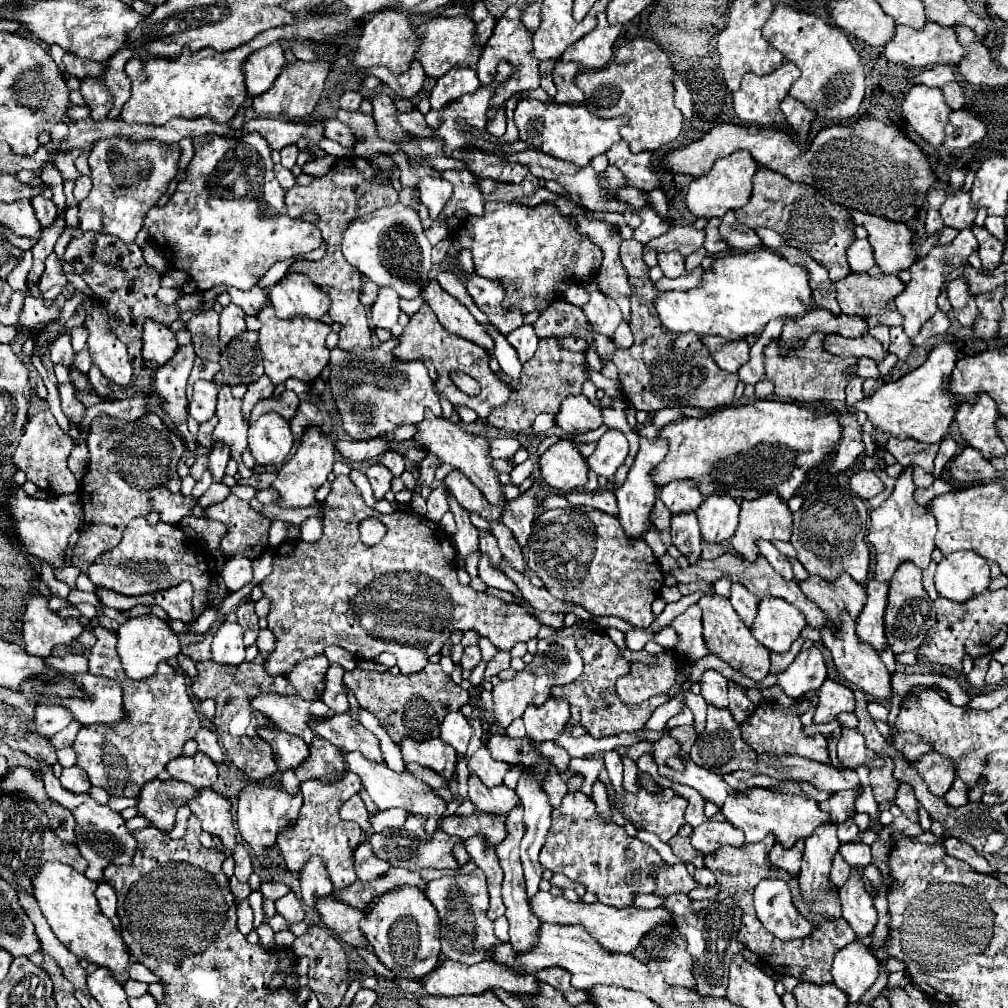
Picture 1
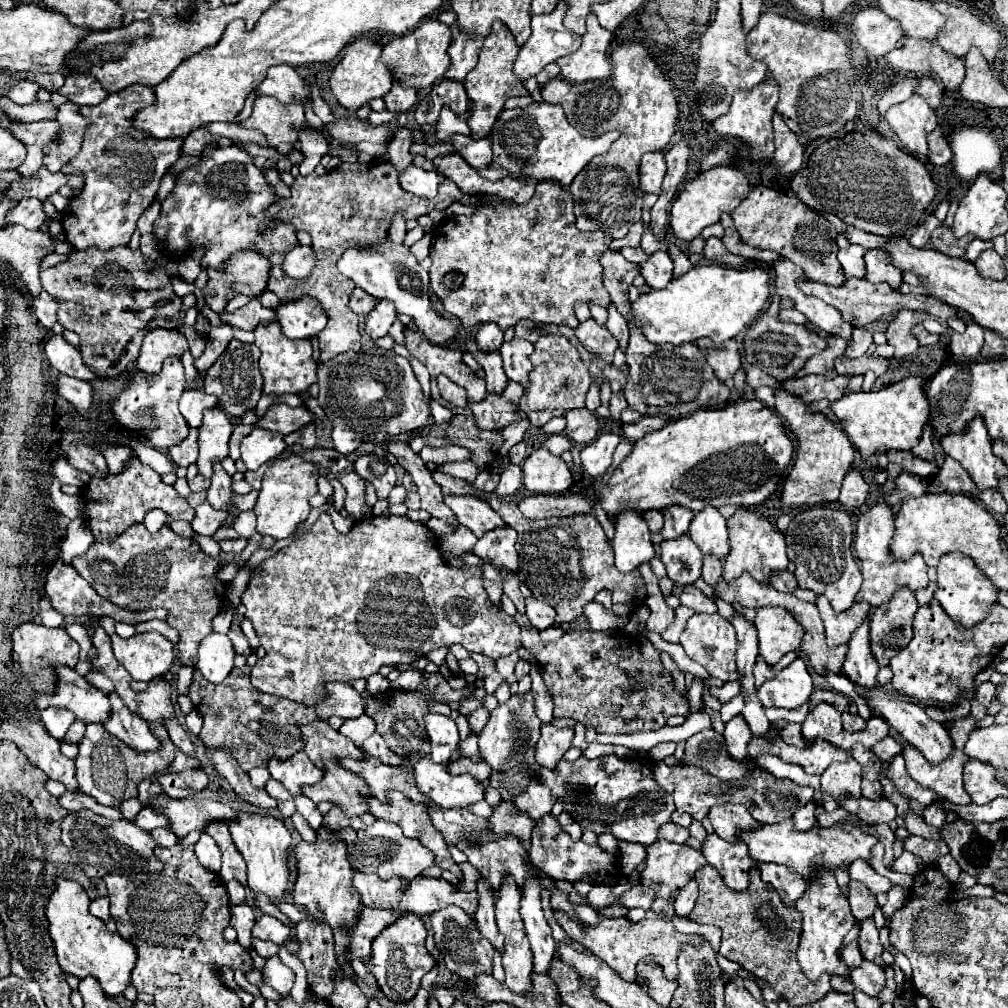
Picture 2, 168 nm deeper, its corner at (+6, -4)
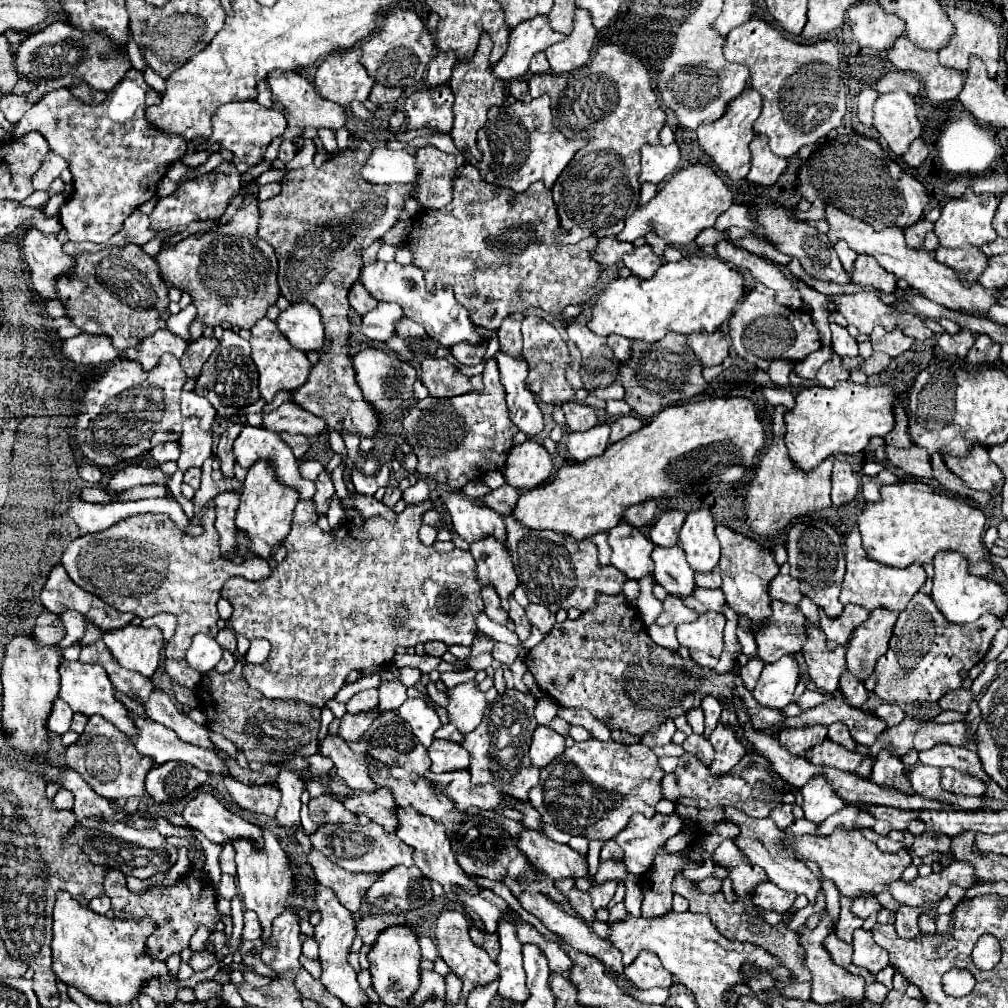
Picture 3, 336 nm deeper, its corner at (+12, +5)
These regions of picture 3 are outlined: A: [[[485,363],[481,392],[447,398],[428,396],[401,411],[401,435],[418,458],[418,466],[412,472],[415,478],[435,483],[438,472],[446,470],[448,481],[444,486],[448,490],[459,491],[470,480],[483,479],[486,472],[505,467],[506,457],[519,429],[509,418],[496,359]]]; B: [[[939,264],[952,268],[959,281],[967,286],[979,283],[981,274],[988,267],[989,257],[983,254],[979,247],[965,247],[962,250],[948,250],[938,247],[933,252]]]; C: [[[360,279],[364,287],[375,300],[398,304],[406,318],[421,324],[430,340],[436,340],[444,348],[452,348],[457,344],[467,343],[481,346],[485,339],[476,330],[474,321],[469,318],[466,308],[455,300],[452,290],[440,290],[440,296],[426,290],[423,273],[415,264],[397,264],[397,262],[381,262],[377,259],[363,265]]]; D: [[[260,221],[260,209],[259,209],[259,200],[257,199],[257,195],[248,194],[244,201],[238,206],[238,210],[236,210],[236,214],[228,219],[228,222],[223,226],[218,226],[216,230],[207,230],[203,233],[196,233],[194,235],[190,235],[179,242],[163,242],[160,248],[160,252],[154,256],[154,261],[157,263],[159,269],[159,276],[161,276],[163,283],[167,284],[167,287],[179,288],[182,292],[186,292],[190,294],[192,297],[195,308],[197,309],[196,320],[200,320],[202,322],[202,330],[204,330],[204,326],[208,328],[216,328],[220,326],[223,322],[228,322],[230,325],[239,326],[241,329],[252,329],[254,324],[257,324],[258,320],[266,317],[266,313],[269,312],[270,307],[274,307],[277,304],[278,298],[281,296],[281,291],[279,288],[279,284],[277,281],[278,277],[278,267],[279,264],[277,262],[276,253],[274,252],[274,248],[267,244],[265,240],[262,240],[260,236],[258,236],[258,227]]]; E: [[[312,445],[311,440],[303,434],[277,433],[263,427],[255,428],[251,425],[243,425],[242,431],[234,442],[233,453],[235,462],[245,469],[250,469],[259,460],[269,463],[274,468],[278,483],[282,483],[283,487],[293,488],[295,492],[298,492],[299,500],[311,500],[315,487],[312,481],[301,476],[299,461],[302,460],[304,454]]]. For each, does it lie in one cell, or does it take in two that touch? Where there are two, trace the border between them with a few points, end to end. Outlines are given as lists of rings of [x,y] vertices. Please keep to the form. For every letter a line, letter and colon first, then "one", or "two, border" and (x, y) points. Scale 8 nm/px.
A: one
B: one
C: one
D: one
E: two, border (280, 433), (281, 439), (299, 460)

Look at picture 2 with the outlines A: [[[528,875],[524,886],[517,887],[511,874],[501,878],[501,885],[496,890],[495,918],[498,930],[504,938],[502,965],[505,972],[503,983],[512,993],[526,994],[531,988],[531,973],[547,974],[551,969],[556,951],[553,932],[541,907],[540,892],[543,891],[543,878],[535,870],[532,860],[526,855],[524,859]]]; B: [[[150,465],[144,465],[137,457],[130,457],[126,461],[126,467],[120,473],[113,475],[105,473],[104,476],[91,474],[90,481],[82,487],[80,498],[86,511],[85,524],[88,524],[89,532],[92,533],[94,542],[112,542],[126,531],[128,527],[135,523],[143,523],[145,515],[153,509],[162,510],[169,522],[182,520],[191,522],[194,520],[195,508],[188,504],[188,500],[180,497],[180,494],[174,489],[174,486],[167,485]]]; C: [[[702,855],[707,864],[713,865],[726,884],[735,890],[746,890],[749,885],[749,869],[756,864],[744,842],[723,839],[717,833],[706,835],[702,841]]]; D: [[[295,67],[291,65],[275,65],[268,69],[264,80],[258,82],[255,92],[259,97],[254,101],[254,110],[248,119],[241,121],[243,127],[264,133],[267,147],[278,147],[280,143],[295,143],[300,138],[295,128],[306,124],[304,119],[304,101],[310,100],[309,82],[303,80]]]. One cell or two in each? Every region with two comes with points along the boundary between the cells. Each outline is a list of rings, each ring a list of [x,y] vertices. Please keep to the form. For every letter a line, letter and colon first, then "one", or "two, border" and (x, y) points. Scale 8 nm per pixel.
A: two, border (521, 888), (518, 912), (531, 949), (533, 972)
B: one
C: one
D: two, border (259, 96), (275, 96), (282, 102), (293, 99), (301, 99), (303, 101)

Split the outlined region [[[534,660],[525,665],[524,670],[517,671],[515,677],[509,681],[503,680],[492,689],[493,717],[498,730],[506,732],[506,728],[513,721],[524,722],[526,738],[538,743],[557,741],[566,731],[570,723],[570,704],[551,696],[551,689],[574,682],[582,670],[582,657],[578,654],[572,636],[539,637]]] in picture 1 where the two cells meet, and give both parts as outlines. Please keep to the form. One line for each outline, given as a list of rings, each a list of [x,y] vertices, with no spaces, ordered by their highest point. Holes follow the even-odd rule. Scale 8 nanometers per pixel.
[[[572,636],[539,637],[534,660],[525,665],[524,670],[517,671],[515,677],[509,681],[503,680],[492,689],[493,717],[498,730],[506,732],[506,728],[513,721],[520,721],[525,709],[530,705],[544,705],[551,696],[551,689],[555,686],[563,686],[574,682],[582,670],[582,657],[578,654]]]
[[[550,696],[544,705],[530,705],[520,721],[524,722],[526,738],[538,743],[557,741],[570,723],[570,704]]]

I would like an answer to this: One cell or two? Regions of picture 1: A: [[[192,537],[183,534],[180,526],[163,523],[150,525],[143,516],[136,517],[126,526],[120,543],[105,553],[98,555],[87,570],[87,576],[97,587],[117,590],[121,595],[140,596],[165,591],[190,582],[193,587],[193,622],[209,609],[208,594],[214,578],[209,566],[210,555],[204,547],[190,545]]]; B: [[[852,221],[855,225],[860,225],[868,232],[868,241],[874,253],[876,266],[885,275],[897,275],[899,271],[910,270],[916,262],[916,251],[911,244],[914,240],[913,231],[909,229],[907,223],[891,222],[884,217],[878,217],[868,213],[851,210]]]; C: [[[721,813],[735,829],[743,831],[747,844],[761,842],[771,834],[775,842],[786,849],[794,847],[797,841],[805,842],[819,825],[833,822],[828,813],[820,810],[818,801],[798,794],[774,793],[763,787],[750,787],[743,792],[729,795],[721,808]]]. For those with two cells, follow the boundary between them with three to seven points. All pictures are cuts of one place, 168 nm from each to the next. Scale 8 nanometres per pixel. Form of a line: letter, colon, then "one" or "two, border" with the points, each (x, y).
A: one
B: one
C: one

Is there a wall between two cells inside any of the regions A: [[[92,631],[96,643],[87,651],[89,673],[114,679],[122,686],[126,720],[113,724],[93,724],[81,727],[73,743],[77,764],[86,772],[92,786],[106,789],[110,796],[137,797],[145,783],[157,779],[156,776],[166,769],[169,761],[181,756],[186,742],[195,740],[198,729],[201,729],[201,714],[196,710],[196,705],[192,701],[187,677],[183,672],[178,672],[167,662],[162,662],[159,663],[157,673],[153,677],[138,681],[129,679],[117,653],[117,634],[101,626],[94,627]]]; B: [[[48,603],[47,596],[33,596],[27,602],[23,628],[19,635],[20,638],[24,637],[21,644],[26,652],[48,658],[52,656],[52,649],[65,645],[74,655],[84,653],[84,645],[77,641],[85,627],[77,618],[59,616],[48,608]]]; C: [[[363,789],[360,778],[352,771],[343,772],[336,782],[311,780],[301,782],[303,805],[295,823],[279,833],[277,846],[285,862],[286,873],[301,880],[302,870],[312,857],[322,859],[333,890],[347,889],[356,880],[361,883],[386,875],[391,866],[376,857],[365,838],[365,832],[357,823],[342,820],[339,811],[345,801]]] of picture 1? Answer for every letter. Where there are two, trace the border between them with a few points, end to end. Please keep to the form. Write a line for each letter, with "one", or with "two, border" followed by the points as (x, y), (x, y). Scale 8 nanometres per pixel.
A: one
B: one
C: two, border (365, 838), (352, 854), (354, 872), (358, 879)

